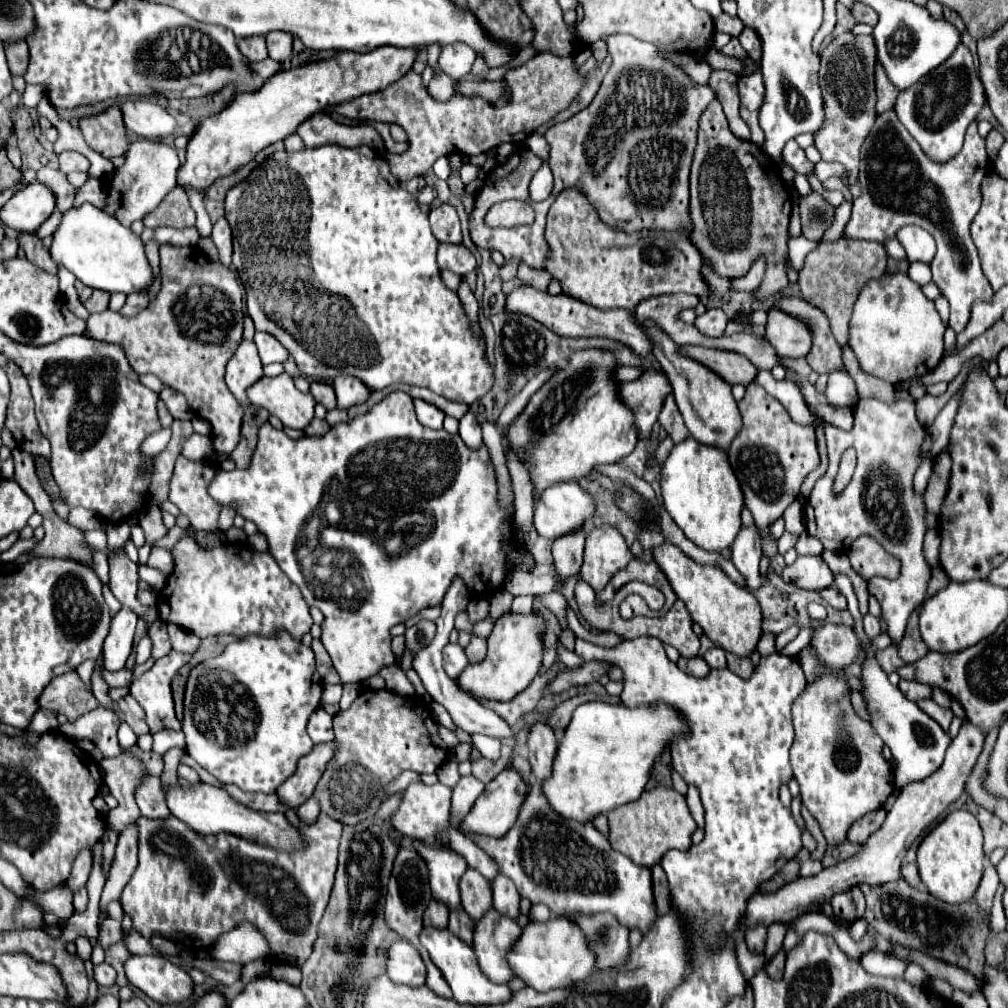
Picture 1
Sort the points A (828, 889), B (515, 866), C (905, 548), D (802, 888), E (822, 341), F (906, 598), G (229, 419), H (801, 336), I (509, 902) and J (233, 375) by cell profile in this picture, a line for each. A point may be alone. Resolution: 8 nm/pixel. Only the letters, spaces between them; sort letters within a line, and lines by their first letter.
A D
B
C F
E
G
H
I
J

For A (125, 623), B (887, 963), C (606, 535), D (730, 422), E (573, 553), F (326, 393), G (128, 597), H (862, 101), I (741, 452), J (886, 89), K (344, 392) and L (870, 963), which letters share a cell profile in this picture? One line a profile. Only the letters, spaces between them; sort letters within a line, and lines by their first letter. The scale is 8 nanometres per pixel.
A
B L
C
D
E
F
G
H
I
J
K

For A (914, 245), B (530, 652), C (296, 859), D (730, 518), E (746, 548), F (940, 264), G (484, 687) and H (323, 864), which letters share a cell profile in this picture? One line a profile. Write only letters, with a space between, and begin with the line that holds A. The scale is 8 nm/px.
A
B G
C H
D
E
F

